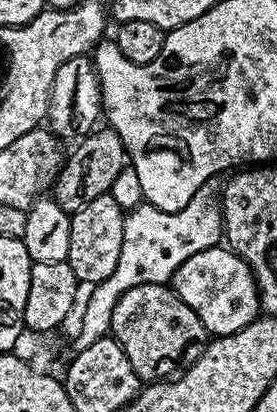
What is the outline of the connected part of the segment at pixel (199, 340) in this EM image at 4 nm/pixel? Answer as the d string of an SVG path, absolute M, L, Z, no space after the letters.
M167 283L134 286L114 306L110 335L117 340L141 382L170 380L185 372L208 345L206 326Z

